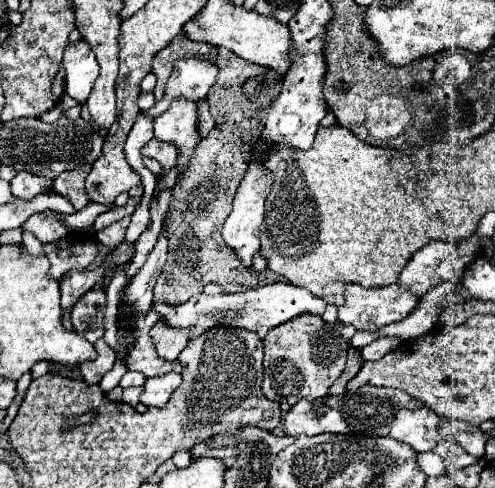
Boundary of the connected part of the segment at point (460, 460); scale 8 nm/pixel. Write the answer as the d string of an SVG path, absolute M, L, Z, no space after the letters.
M455 442L439 444L433 452L435 452L435 454L439 454L439 456L443 458L447 472L463 470L463 468L467 468L467 466L471 466L471 464L475 464L475 462L477 462L477 458L475 458L475 456L467 454L467 452L465 452L459 444L455 444Z

